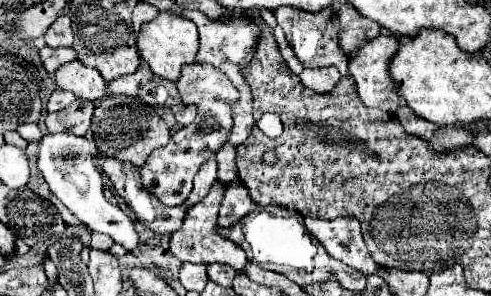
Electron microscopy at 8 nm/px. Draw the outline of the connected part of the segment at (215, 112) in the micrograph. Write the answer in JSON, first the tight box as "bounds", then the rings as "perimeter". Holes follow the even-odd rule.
{"bounds":[139,63,239,207],"perimeter":[[[191,63],[181,71],[177,89],[185,97],[183,103],[195,103],[199,113],[195,121],[187,127],[181,127],[165,147],[155,149],[149,155],[149,161],[145,161],[145,165],[139,169],[145,189],[151,195],[155,195],[163,205],[169,207],[181,205],[187,199],[187,195],[193,189],[193,177],[199,171],[201,163],[207,161],[207,157],[213,151],[219,151],[221,145],[227,141],[231,129],[231,103],[237,101],[239,97],[239,91],[219,69],[199,63]],[[155,167],[157,167],[157,181],[155,181]]]}

